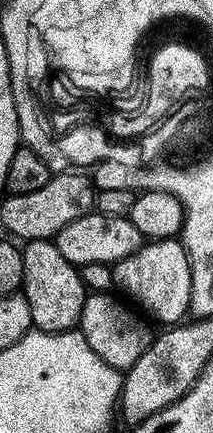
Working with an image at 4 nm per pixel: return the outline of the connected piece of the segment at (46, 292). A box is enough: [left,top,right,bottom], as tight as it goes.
[21,239,87,331]

